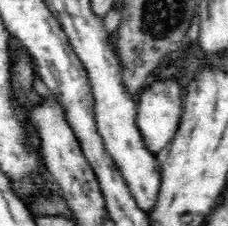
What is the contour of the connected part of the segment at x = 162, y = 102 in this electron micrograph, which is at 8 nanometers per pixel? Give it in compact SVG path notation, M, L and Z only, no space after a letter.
M174 79L156 81L136 97L137 126L146 148L154 156L170 144L178 132L184 102L180 97L184 97L182 89Z

